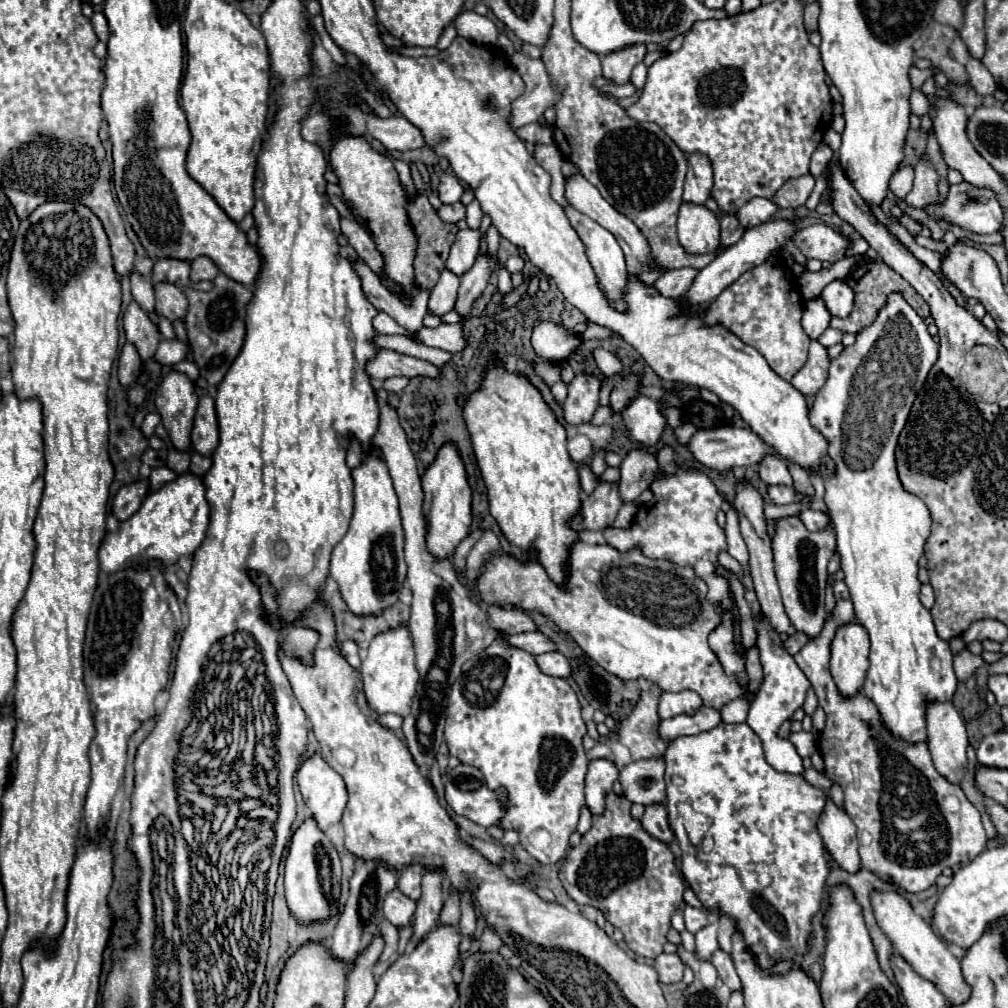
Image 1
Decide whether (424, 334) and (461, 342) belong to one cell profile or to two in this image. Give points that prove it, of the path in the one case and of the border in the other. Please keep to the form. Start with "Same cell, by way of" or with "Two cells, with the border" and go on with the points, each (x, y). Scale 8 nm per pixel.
Same cell, by way of (442, 341)

